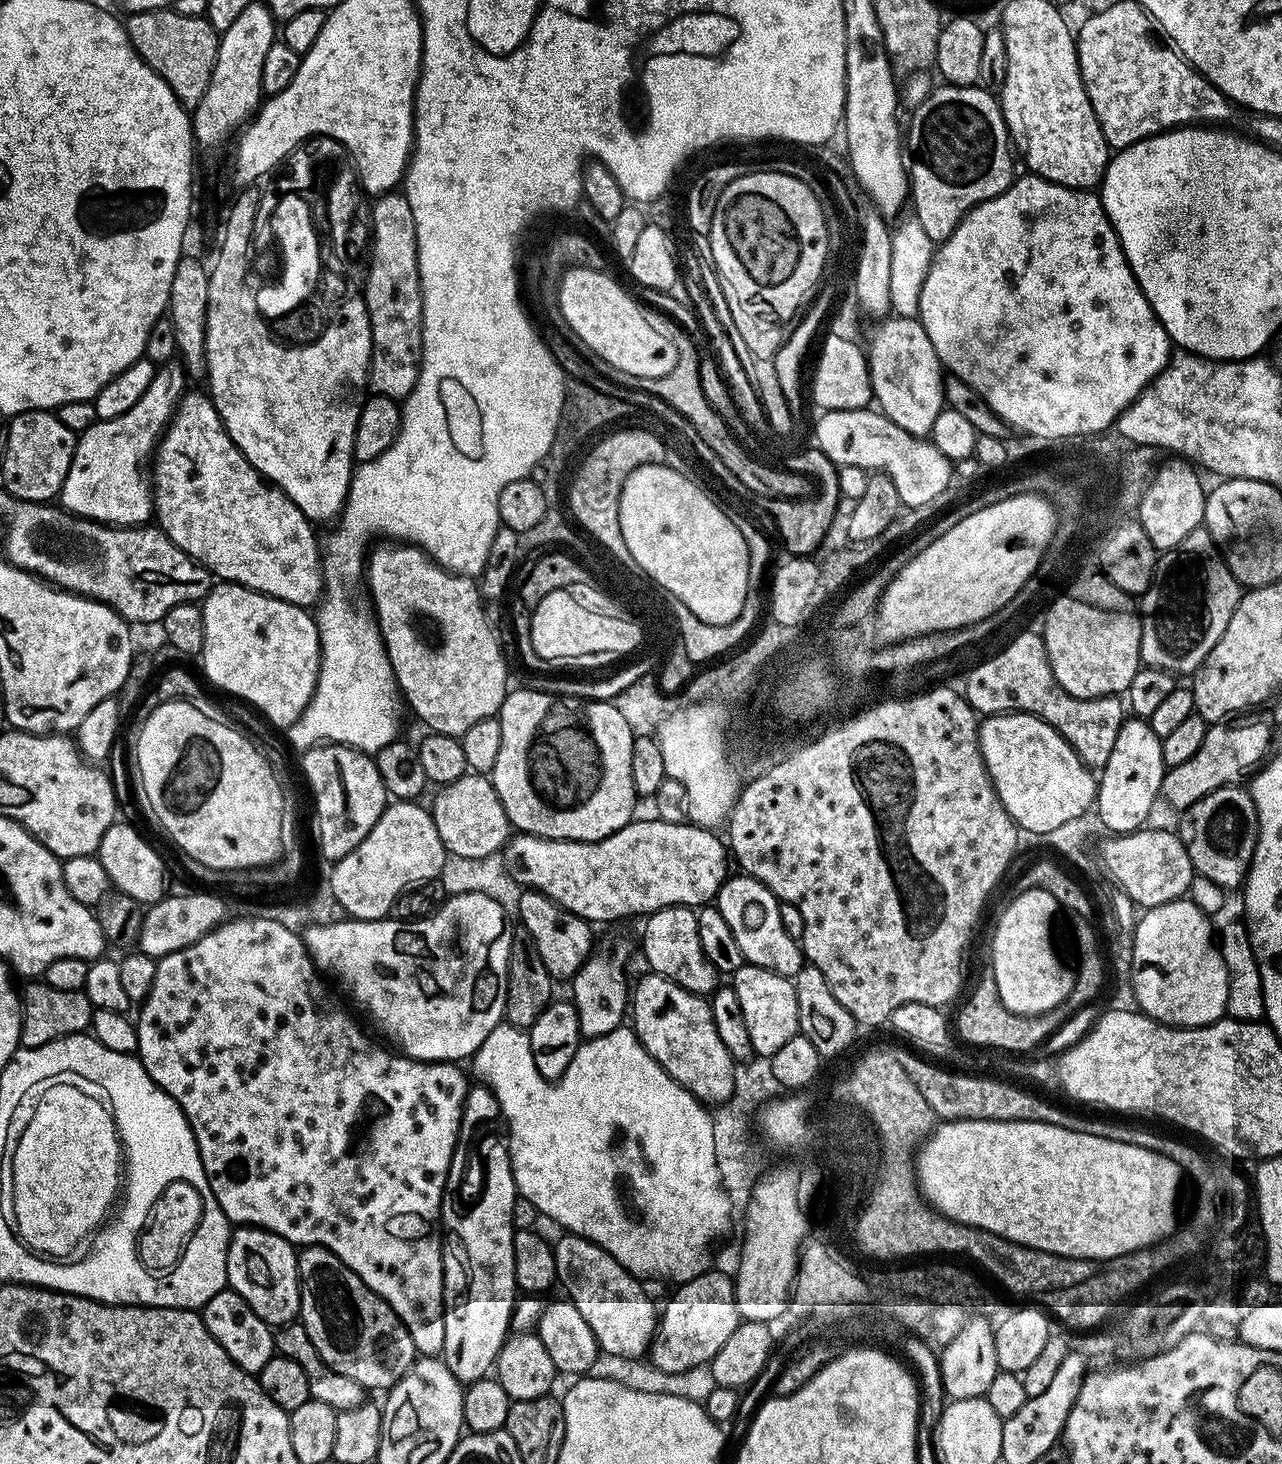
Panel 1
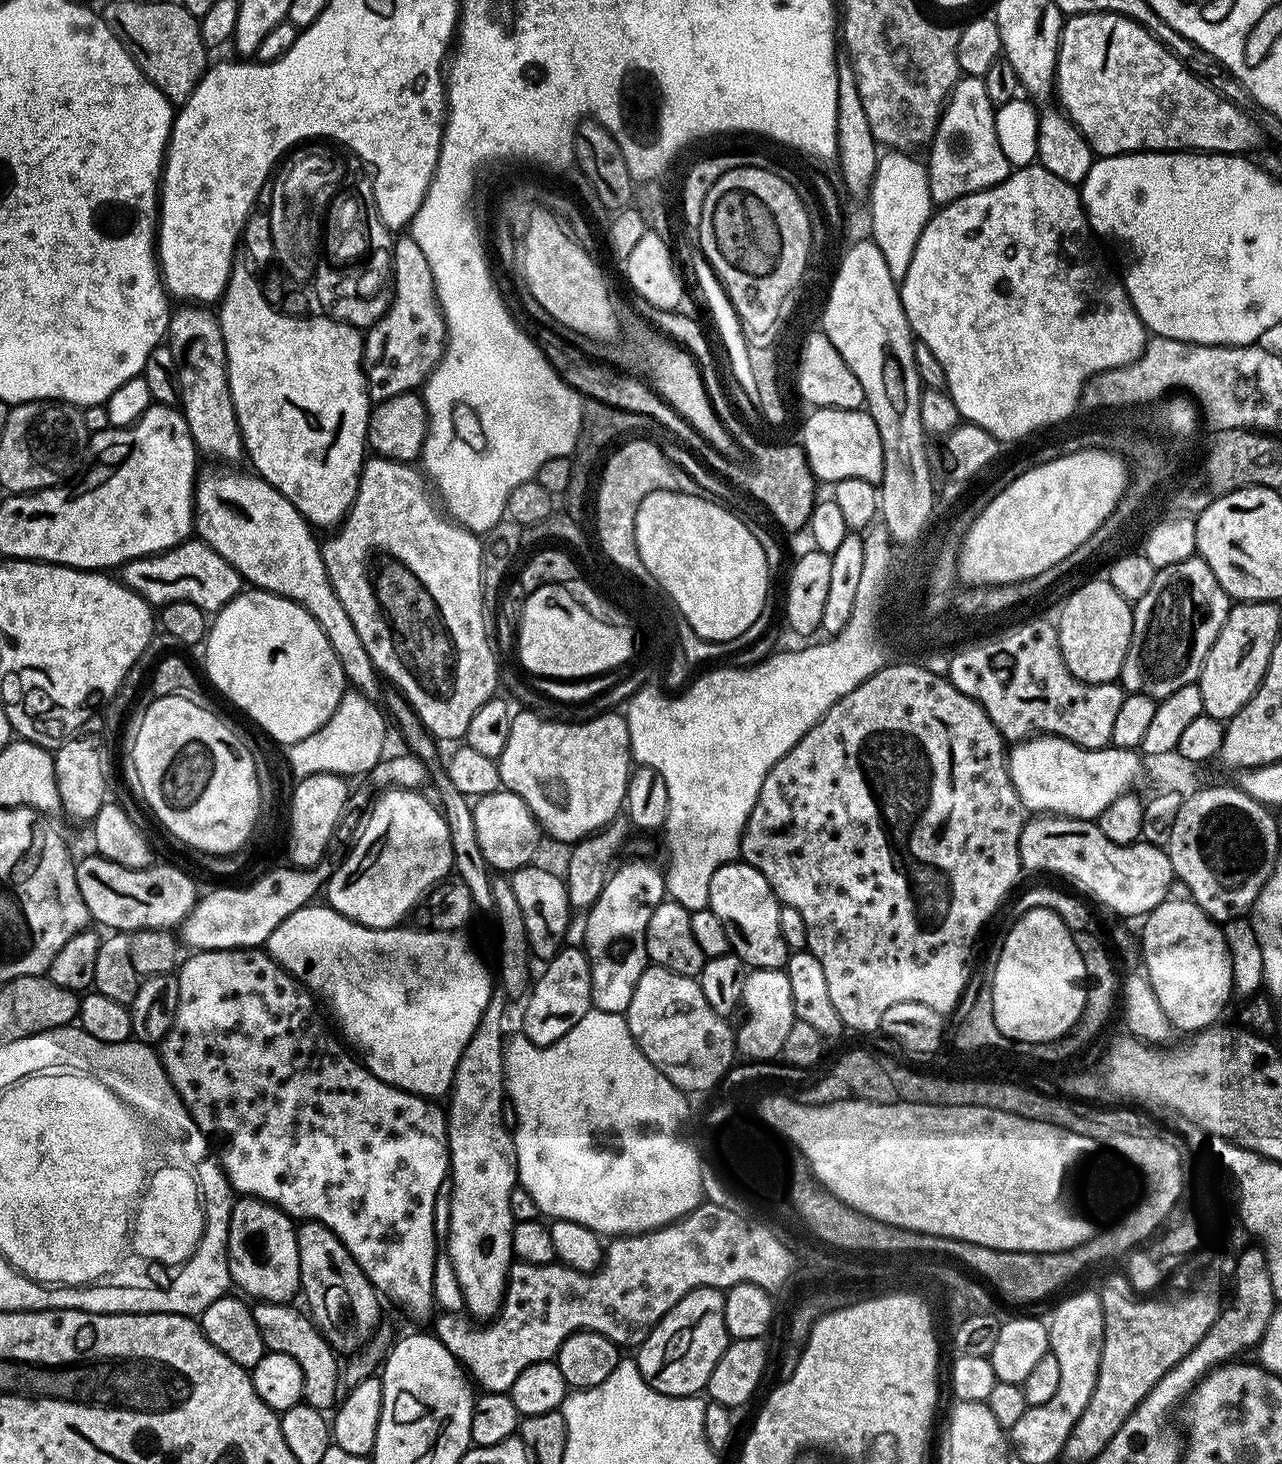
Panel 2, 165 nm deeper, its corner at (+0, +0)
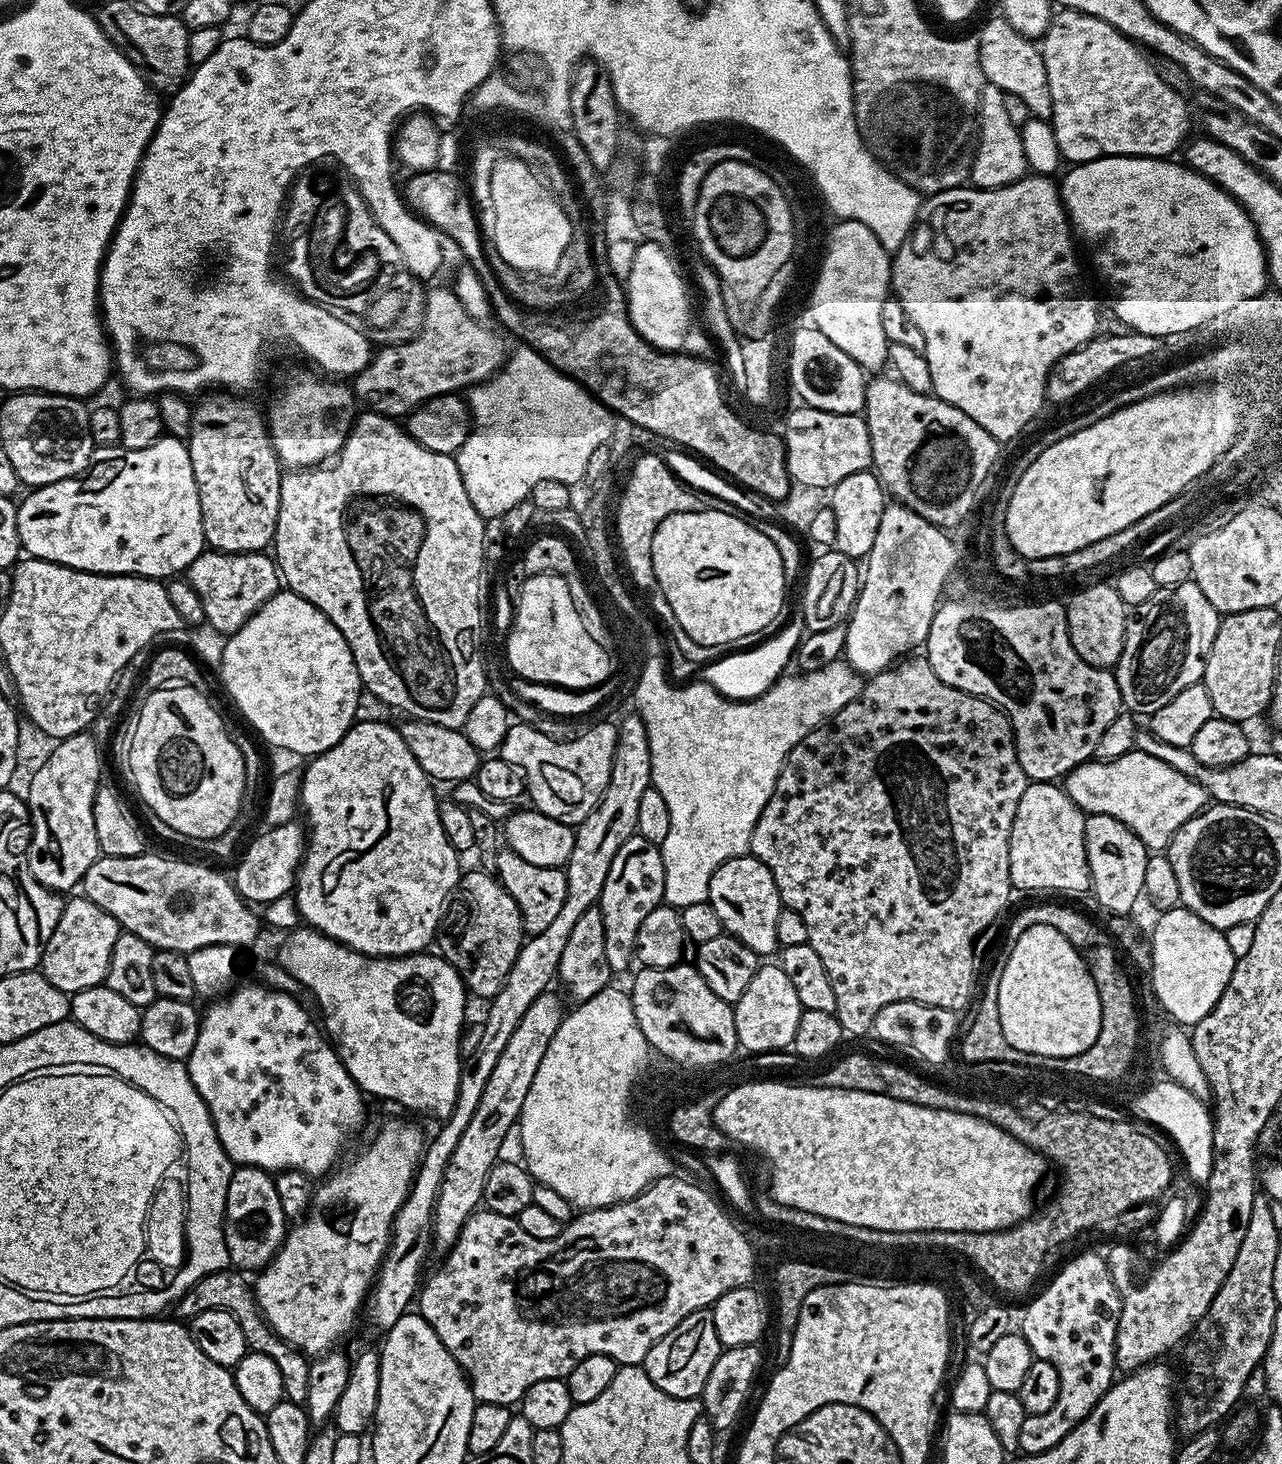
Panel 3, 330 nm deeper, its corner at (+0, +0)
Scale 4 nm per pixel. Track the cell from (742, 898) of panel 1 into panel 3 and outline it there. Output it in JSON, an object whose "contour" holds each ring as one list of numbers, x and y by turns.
{"contour":[[749,854,722,862,710,878,707,901,714,906,718,918,722,918,725,933,750,946,757,957,768,958,772,951,777,951,776,928,782,907,780,895,778,886,774,886,774,874,766,870,758,857]]}

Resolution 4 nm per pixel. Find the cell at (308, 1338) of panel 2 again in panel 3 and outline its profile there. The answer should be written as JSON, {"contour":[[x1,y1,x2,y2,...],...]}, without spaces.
{"contour":[[225,1270,215,1272,206,1278,199,1280,190,1290,186,1290,174,1305,175,1319,180,1322,191,1322,198,1314,213,1308,228,1312,242,1326,242,1334,246,1334,246,1342,250,1352,266,1354,266,1358,271,1358,278,1366,278,1371,282,1374,282,1386,284,1395,295,1404,306,1402,306,1390,310,1386,310,1370,308,1369,310,1360,299,1348,291,1348,278,1333,272,1331,264,1321,264,1315,260,1312,260,1307,256,1305,255,1291,243,1280,235,1271]]}

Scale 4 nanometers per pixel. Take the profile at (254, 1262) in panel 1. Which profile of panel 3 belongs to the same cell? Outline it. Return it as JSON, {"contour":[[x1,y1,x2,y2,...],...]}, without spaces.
{"contour":[[247,1166,233,1167,230,1186,226,1186,226,1210,224,1211,224,1237,229,1261,237,1269,263,1270,278,1254,288,1235,290,1224,278,1198,273,1173]]}

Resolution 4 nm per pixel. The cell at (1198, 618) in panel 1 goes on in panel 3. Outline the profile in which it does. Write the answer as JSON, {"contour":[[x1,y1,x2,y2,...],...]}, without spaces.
{"contour":[[1194,582,1173,588,1157,588,1156,593,1146,602,1135,605,1128,618,1124,631,1124,649,1114,672,1123,707,1137,717,1151,718,1158,710,1162,710,1162,706,1166,706,1166,702,1170,702,1170,698,1176,697,1181,690,1186,690,1186,686,1201,683,1206,658,1210,654,1210,646,1214,646,1221,619,1221,613,1210,606,1210,598,1206,598,1206,594,1202,594,1202,590]]}

